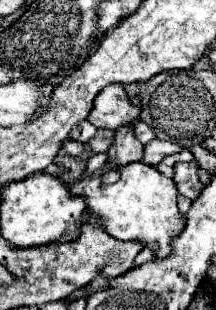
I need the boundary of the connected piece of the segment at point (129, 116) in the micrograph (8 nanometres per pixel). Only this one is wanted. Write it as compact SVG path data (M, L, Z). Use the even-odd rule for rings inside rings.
M111 84L109 88L105 88L105 92L101 92L101 96L97 96L93 112L89 114L89 122L97 128L117 130L125 124L137 122L139 116L141 108L133 106L125 88Z

